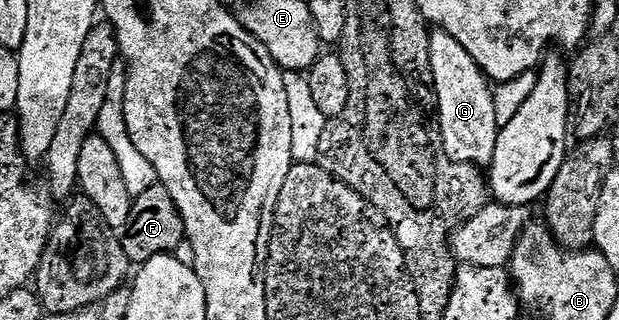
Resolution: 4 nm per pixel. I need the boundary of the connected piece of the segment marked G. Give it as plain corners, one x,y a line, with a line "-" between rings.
436,30
430,37
430,68
431,83
436,92
440,139
446,156
450,156
452,162
491,167
500,125
496,123
489,79
484,77
478,64
474,64
470,52
466,52
466,48
462,48
462,44
445,30

